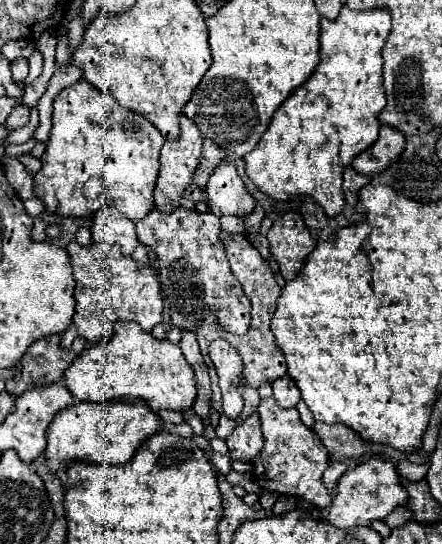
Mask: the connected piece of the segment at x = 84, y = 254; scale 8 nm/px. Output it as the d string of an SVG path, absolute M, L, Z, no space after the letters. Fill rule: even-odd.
M70 241L66 251L70 255L76 281L76 313L72 325L62 335L60 345L64 349L68 349L76 337L84 337L90 343L106 341L116 321L134 321L146 333L152 333L154 325L162 321L162 295L152 267L144 269L140 263L134 263L134 259L124 255L118 245L92 243L82 247L76 241Z

